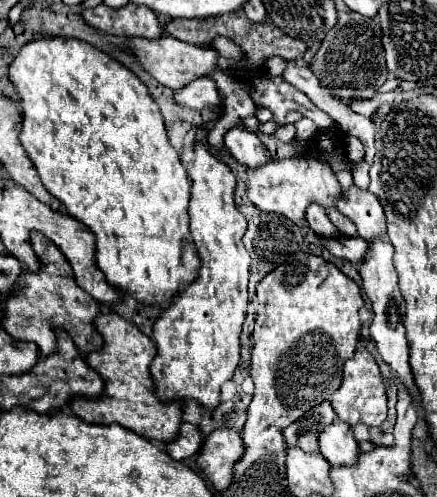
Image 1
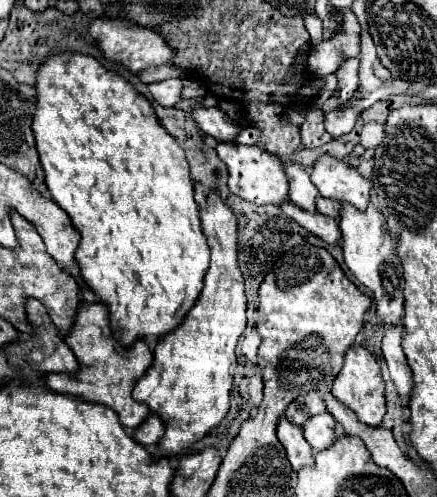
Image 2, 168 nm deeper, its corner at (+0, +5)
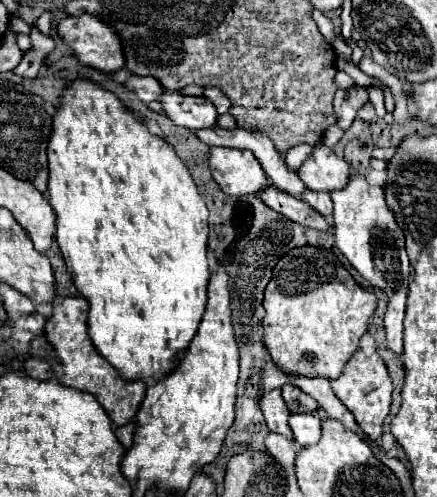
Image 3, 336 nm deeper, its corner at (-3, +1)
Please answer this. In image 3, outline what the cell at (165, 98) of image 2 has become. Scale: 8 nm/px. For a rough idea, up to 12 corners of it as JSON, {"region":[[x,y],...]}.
{"region":[[152,76],[126,82],[144,104],[158,100],[164,86]]}

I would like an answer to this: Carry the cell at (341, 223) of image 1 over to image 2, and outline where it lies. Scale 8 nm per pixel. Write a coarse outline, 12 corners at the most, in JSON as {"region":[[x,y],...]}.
{"region":[[317,196],[317,212],[339,218],[339,202]]}

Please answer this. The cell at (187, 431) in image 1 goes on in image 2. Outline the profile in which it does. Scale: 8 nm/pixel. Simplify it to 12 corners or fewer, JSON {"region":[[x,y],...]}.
{"region":[[151,414],[133,438],[153,448],[165,432],[161,418]]}

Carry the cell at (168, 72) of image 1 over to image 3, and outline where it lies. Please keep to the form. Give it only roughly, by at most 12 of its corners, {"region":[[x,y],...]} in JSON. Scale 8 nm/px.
{"region":[[90,14],[56,30],[82,64],[102,72],[126,66],[122,36]]}

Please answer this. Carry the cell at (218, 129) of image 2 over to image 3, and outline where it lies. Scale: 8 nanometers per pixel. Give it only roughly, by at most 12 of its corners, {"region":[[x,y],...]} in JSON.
{"region":[[164,90],[166,116],[182,128],[218,124],[214,104],[204,96]]}

